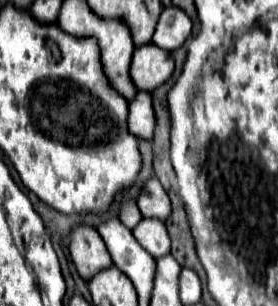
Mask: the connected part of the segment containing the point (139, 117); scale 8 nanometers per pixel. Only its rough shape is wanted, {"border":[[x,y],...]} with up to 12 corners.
{"border":[[149,92],[129,102],[129,132],[151,140],[155,116]]}

